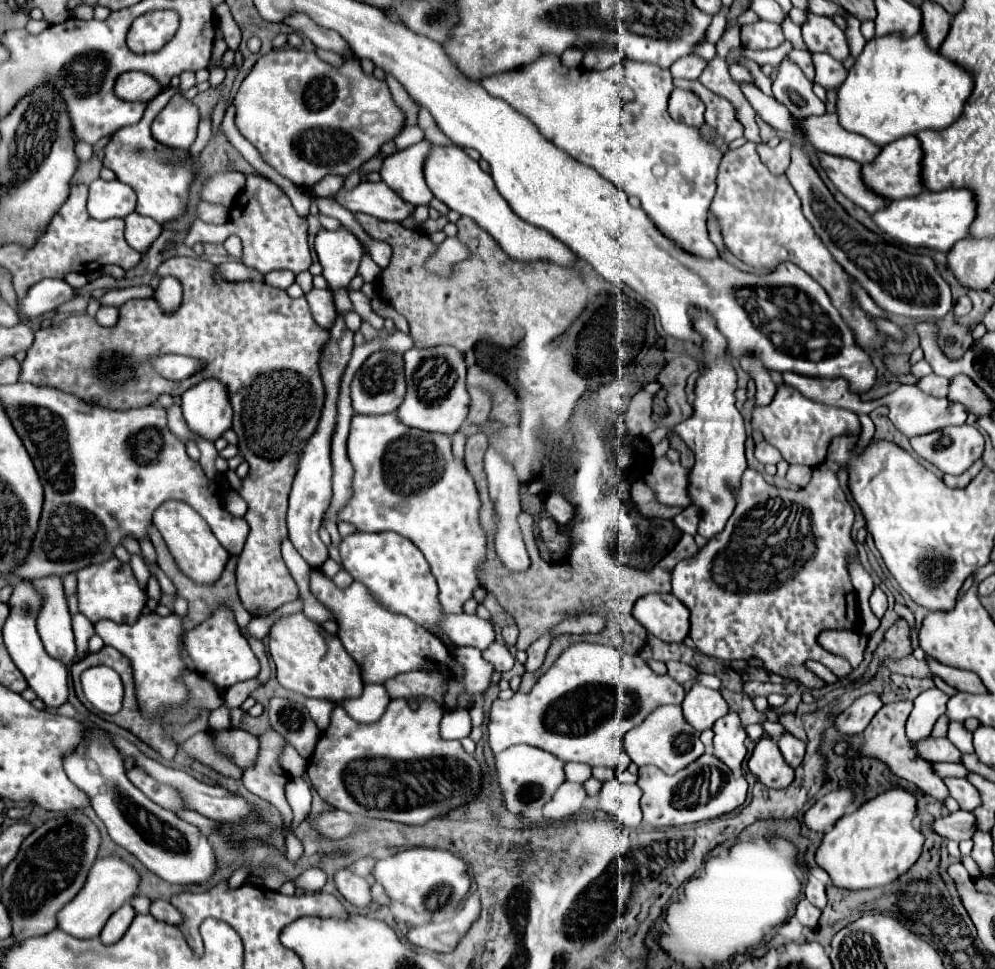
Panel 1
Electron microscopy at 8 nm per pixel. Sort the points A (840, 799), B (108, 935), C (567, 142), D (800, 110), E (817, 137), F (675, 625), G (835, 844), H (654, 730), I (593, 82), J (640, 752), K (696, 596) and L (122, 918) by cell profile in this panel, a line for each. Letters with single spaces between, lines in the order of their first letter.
A
B L
C I
D
E
F
G
H J
K

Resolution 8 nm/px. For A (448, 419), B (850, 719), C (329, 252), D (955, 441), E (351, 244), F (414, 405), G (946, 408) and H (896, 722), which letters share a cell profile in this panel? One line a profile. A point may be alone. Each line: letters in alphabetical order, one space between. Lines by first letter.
A F
B
C E
D
G
H

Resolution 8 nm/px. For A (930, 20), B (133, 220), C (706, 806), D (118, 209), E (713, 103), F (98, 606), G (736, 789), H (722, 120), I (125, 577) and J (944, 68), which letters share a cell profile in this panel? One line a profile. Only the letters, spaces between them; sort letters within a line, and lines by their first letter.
A
B
C G
D
E H
F I
J

